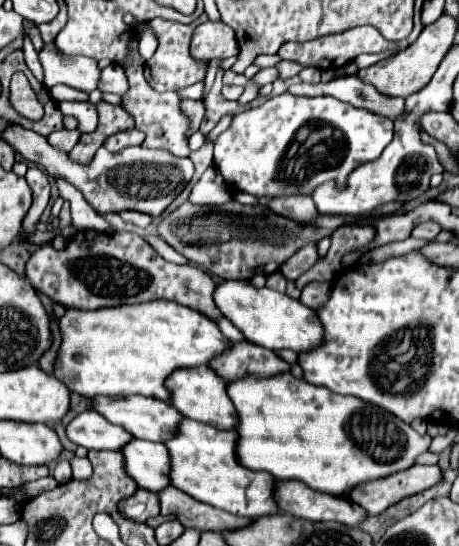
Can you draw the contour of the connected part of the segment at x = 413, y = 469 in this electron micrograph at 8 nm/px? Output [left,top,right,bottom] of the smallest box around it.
[346,466,442,516]

